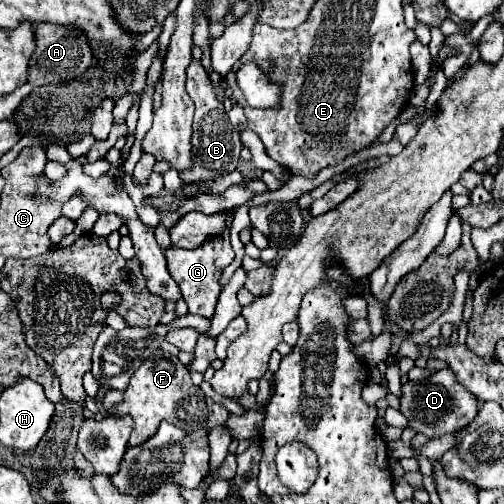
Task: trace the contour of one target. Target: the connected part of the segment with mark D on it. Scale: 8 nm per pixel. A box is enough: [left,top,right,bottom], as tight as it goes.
[400,369,478,439]

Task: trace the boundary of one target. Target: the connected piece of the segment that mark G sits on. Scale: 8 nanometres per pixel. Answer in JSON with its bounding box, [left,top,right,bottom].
[164,229,234,319]

